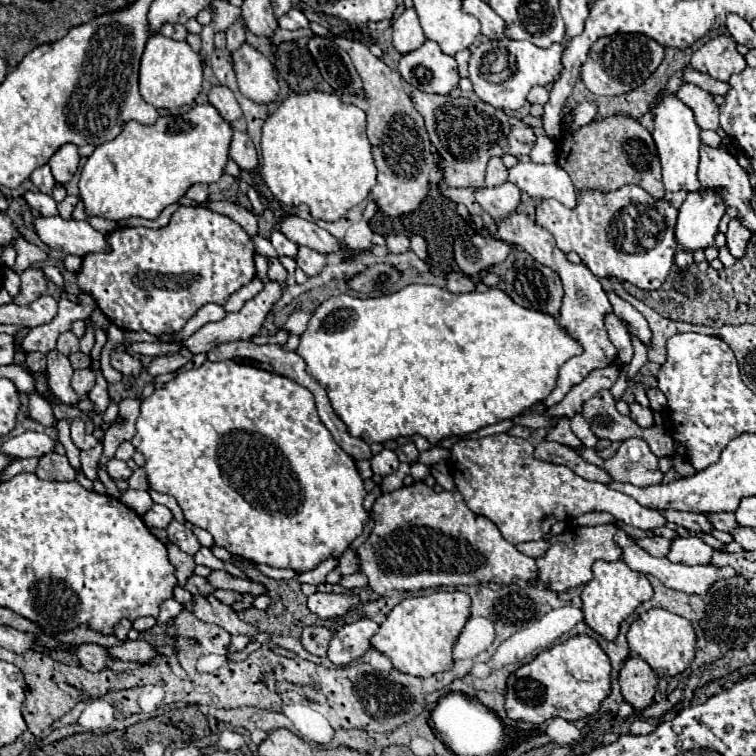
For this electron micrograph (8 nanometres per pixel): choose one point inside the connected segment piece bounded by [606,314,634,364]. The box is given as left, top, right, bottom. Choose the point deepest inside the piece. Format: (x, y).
(619, 335)

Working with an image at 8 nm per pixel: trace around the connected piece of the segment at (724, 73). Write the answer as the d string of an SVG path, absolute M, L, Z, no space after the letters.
M718 36L692 54L690 66L698 72L710 74L714 80L728 82L730 74L746 68L746 62L744 56L736 52L736 42L730 36Z

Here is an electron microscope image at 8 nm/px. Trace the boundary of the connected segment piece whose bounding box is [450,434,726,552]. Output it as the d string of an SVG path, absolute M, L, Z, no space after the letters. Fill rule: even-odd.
M496 434L478 440L462 440L450 450L454 464L454 482L458 486L458 492L464 496L468 508L492 520L510 544L540 540L560 520L566 522L586 512L608 512L616 520L634 528L654 530L656 526L666 526L678 536L696 536L712 546L716 552L724 552L726 544L716 540L712 534L686 530L684 526L668 522L656 510L642 510L642 506L634 502L634 498L612 490L606 484L584 480L566 466L538 462L534 458L534 446L528 444L528 440L524 438Z

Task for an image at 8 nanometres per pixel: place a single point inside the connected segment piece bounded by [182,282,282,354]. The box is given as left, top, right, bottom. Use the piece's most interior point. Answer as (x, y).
(242, 325)

